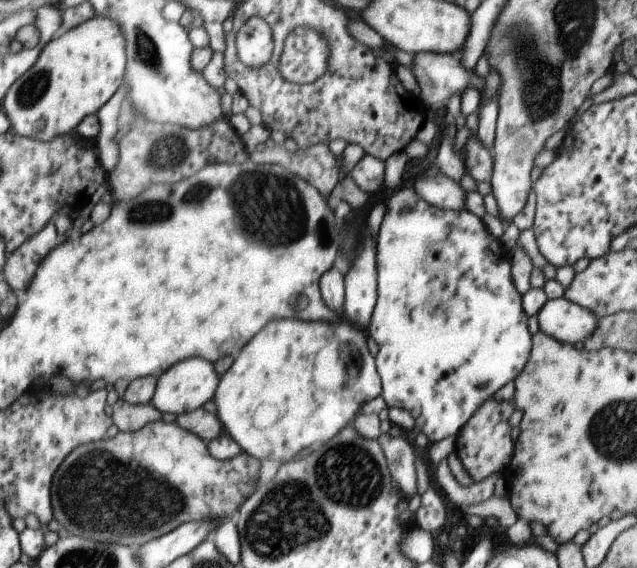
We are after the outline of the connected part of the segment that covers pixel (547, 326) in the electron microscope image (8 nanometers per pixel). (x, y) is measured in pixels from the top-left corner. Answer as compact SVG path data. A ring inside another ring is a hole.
M563 297L548 300L536 316L539 331L571 346L598 329L598 316Z

